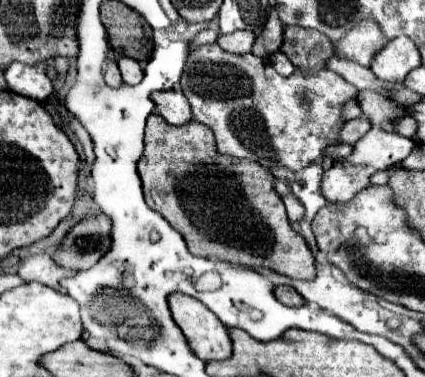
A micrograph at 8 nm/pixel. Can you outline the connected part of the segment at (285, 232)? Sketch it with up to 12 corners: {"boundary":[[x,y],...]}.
{"boundary":[[151,114],[139,176],[191,254],[295,280],[273,174]]}

